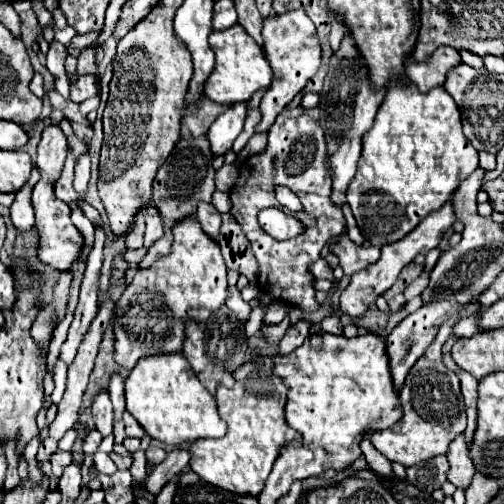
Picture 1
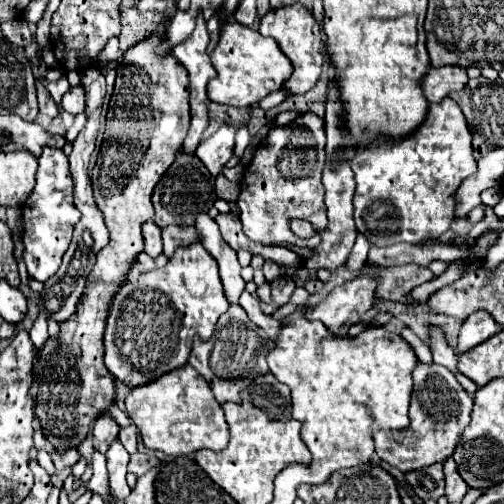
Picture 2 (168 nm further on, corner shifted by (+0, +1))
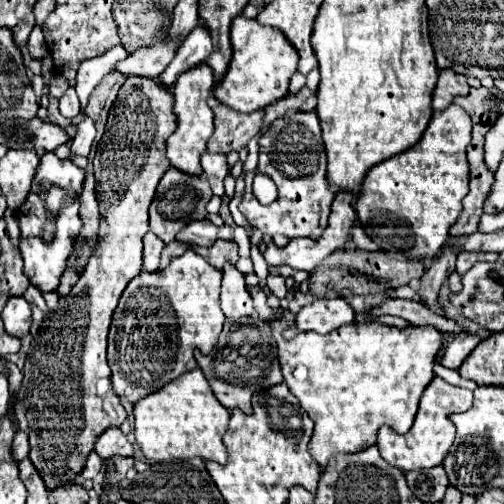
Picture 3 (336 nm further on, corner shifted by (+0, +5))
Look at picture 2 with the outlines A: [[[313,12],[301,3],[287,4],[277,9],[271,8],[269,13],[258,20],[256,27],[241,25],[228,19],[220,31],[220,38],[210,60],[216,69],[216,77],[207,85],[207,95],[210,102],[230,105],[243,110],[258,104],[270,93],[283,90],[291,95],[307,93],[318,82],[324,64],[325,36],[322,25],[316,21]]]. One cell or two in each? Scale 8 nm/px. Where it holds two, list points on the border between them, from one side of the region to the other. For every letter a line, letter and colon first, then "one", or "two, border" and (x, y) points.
A: two, border (256, 26), (262, 34), (269, 36), (276, 43), (291, 63), (292, 70), (281, 89)

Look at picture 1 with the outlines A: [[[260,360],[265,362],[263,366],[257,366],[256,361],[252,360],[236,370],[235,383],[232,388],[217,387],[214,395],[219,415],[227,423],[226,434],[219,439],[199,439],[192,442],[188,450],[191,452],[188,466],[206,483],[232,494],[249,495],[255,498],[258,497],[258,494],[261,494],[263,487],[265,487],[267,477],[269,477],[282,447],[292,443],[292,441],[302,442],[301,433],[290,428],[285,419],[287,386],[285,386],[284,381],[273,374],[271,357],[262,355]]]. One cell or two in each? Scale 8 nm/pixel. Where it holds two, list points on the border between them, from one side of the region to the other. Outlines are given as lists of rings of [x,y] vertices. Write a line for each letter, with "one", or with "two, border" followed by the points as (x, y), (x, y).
A: one

